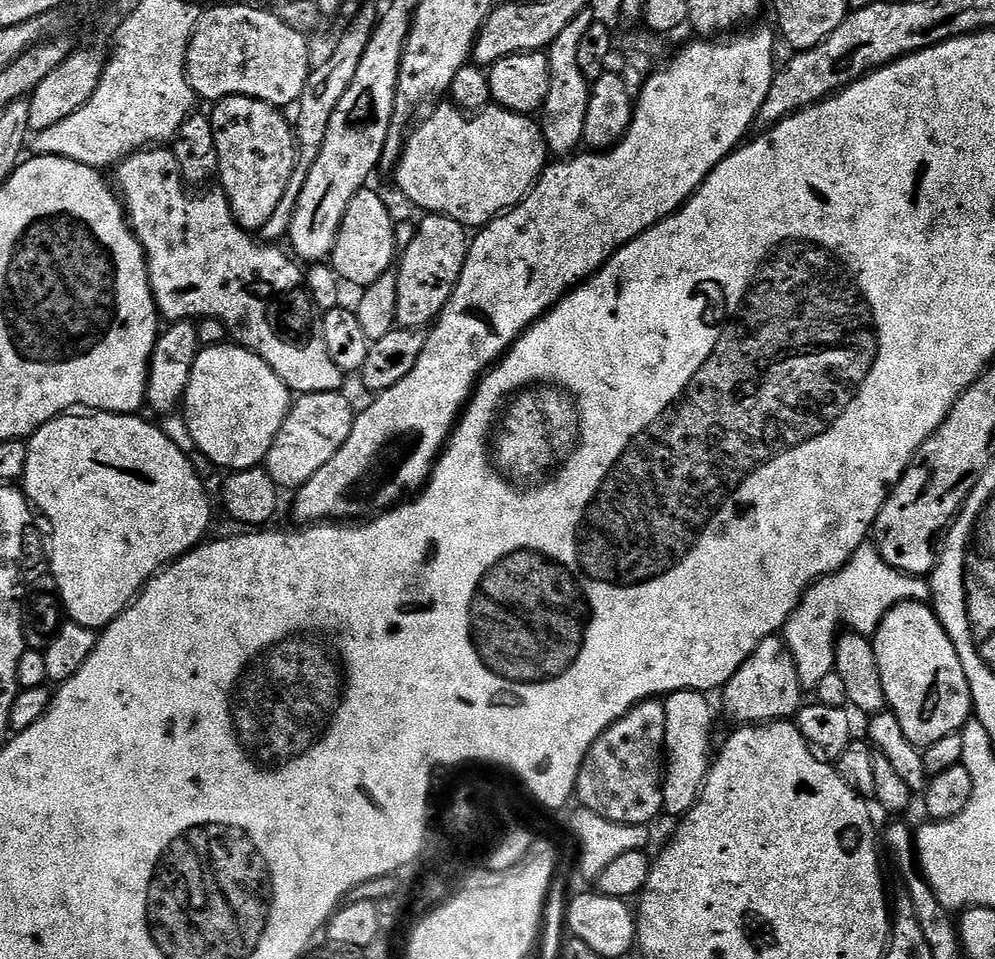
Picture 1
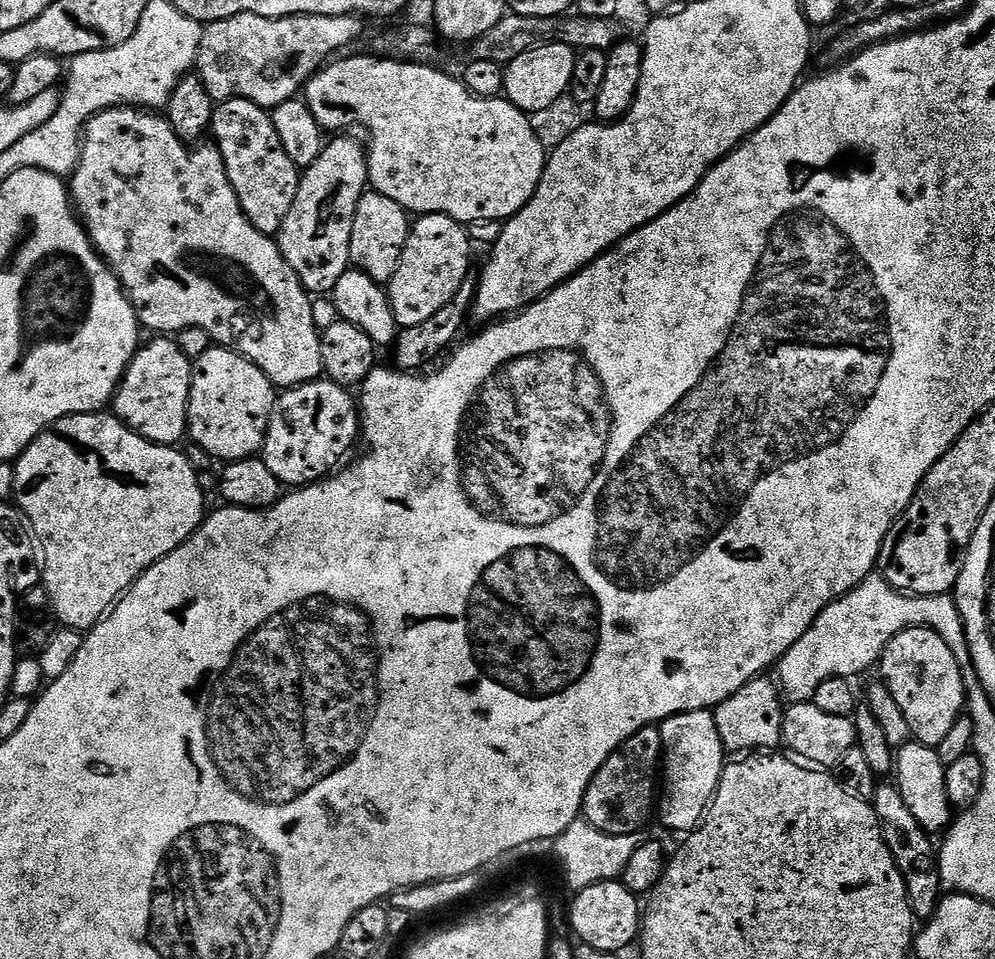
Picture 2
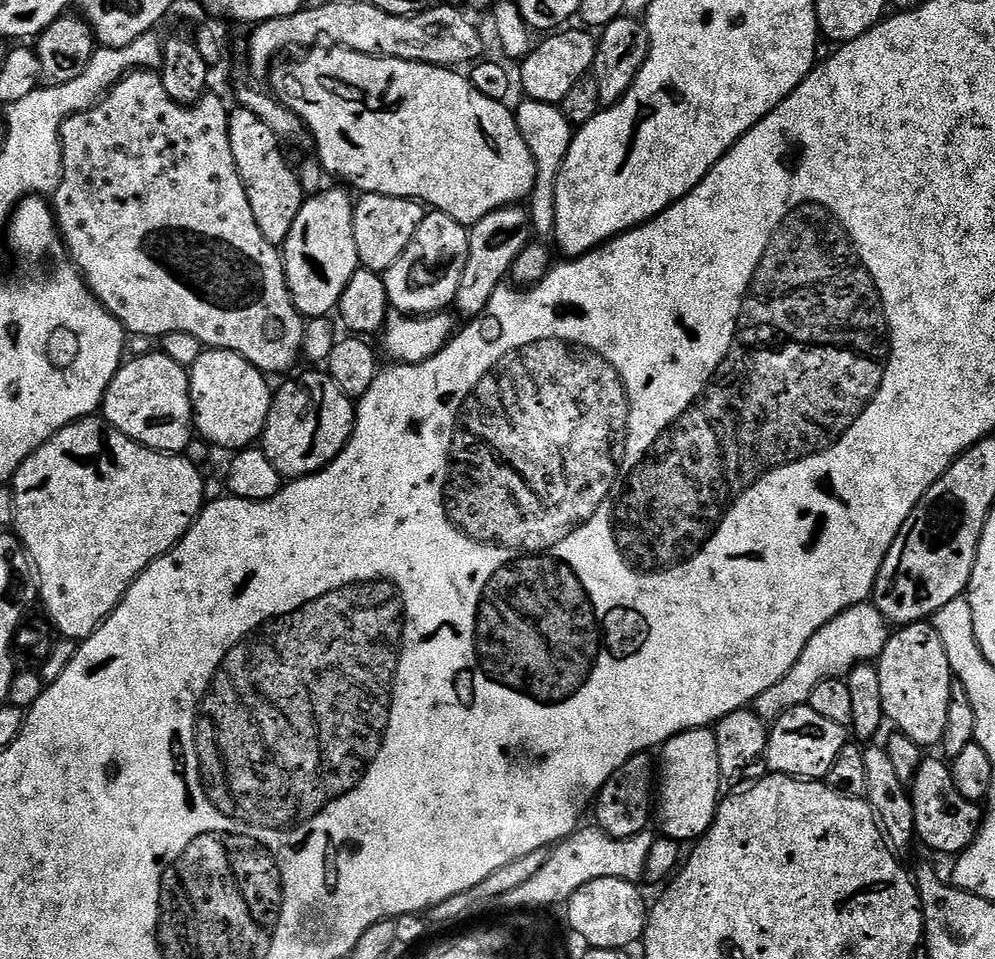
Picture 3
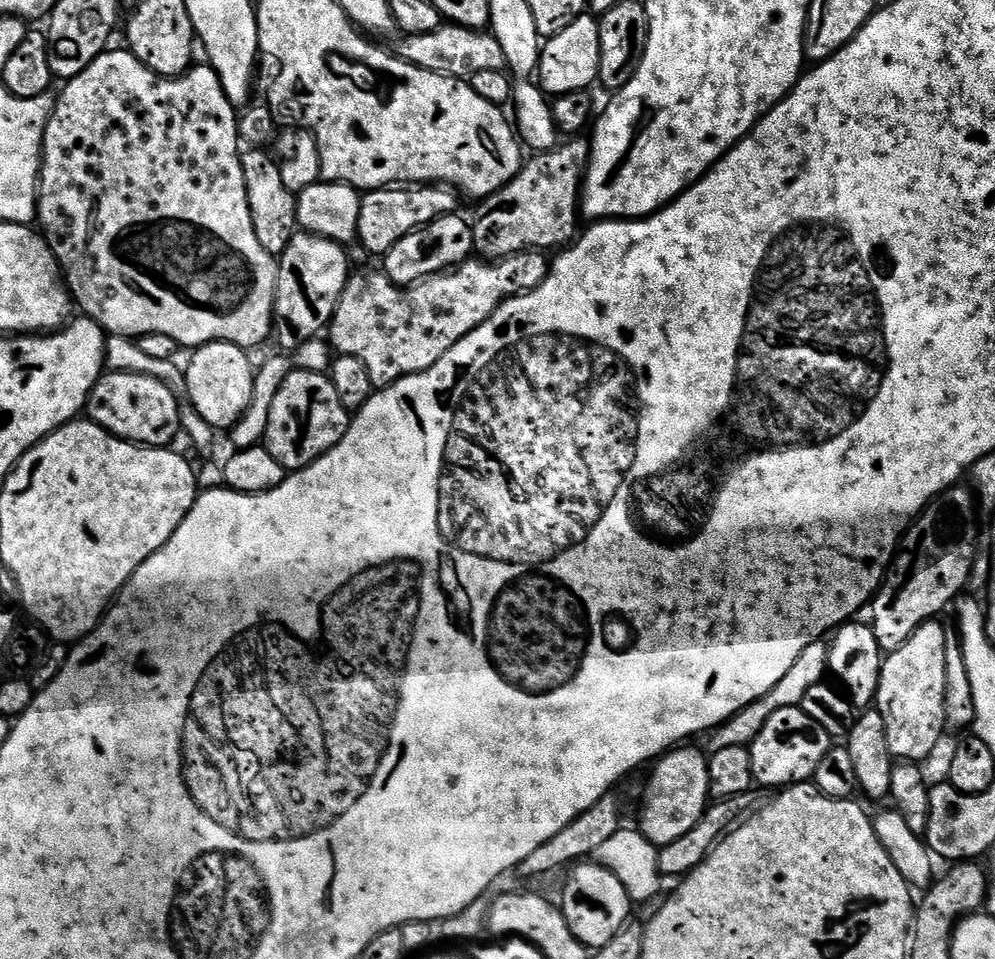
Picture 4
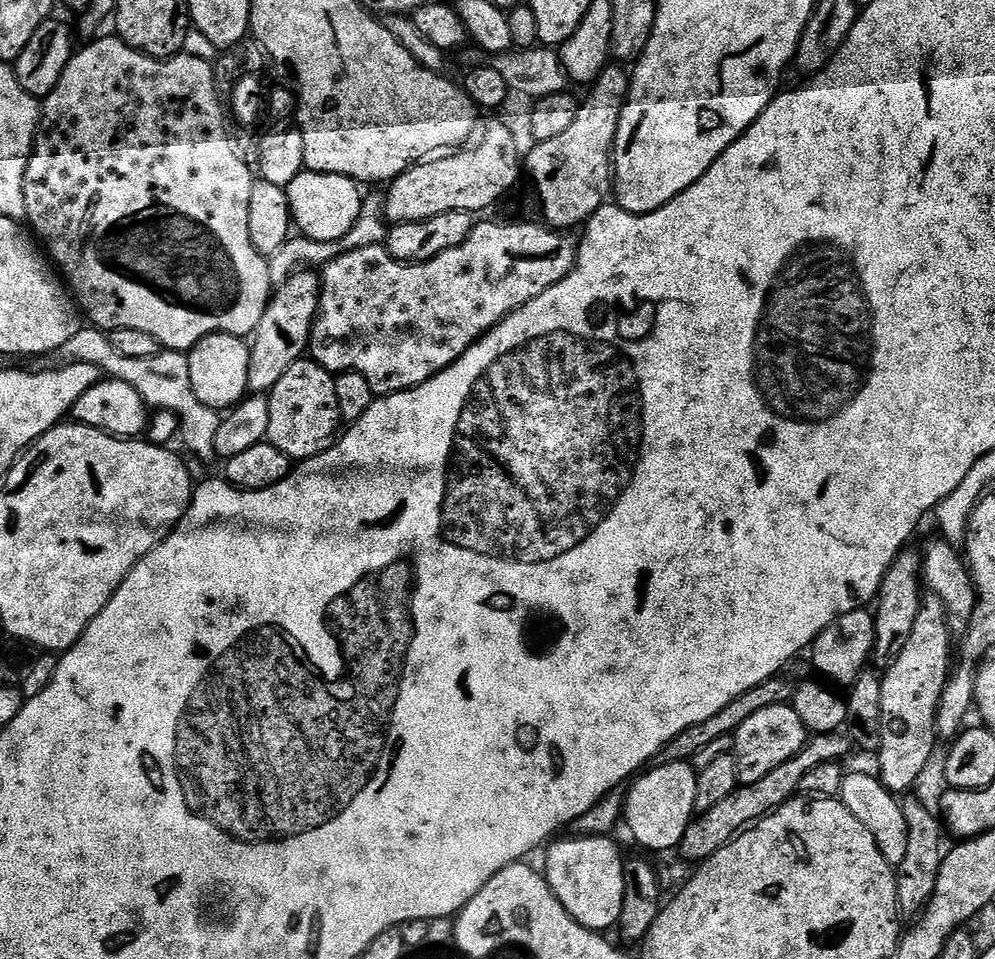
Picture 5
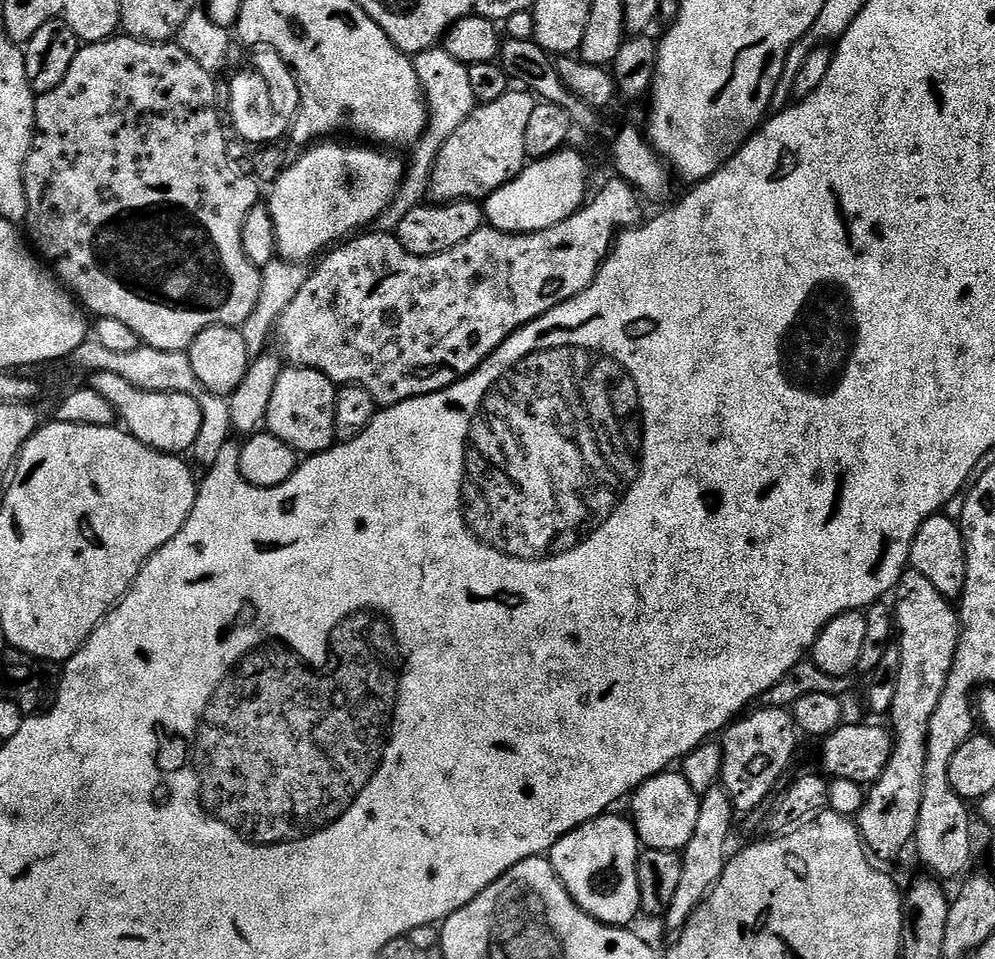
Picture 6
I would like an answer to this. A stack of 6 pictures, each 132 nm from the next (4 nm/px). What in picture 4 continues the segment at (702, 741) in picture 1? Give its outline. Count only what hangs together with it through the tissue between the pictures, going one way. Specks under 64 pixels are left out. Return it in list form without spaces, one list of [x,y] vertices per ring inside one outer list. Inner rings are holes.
[[[676,746],[664,753],[655,761],[656,769],[648,780],[648,789],[644,792],[644,805],[640,808],[640,824],[638,831],[652,844],[663,846],[674,842],[674,838],[682,838],[689,830],[694,830],[694,822],[704,817],[704,810],[710,803],[710,774],[708,773],[709,757],[703,751],[696,748],[684,748],[688,746]]]

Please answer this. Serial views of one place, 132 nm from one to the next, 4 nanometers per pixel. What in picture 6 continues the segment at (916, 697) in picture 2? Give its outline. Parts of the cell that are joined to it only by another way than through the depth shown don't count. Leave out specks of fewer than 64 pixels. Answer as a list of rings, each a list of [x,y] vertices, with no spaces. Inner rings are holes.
[[[905,571],[895,589],[895,596],[894,628],[898,640],[900,636],[900,669],[896,672],[896,684],[891,693],[890,731],[894,743],[890,762],[886,762],[882,774],[871,785],[854,820],[867,851],[877,861],[892,860],[907,844],[909,847],[913,843],[918,810],[922,804],[930,718],[934,718],[938,698],[942,698],[946,690],[960,641],[960,617],[953,601],[938,594],[937,588],[924,575]]]

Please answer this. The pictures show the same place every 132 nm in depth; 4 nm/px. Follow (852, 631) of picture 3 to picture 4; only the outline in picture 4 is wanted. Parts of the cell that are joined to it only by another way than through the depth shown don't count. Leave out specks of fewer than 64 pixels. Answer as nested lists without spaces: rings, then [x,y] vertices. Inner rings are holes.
[[[816,640],[810,646],[806,646],[806,650],[802,650],[802,654],[798,654],[798,662],[794,662],[794,666],[790,666],[786,678],[782,678],[782,682],[778,682],[778,686],[774,686],[774,690],[770,690],[752,704],[747,704],[741,712],[734,713],[727,722],[720,725],[707,737],[707,740],[709,739],[707,751],[713,753],[718,750],[726,750],[726,746],[748,748],[752,740],[758,738],[762,726],[766,726],[766,722],[770,722],[770,714],[778,714],[778,710],[783,708],[798,708],[806,690],[810,690],[810,686],[821,683],[828,671],[828,644],[824,640]]]

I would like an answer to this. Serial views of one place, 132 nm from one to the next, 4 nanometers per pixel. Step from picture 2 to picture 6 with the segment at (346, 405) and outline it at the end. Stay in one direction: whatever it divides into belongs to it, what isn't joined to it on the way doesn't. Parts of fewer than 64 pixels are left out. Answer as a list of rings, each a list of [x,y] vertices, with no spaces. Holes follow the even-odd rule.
[[[288,366],[276,378],[274,394],[268,407],[267,431],[282,438],[298,454],[325,452],[337,443],[336,397],[337,385],[326,374],[313,368]]]

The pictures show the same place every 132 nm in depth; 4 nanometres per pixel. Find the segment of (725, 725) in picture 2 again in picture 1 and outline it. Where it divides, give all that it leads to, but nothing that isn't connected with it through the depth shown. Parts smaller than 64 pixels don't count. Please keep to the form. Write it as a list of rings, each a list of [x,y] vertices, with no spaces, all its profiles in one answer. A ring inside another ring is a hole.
[[[779,635],[766,638],[754,654],[733,674],[722,689],[724,712],[740,726],[775,724],[777,720],[791,721],[802,707],[802,689],[798,666],[790,654],[788,644]]]

